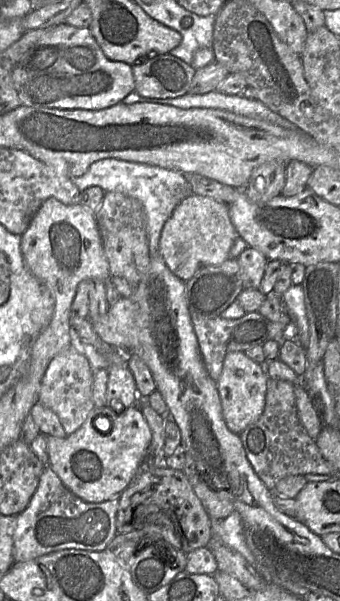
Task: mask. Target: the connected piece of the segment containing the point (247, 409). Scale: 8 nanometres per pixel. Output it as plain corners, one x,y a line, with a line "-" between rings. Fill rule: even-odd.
230,352
225,356
217,387
223,418
230,431
240,434
263,413
268,380
265,364
255,362
245,352

